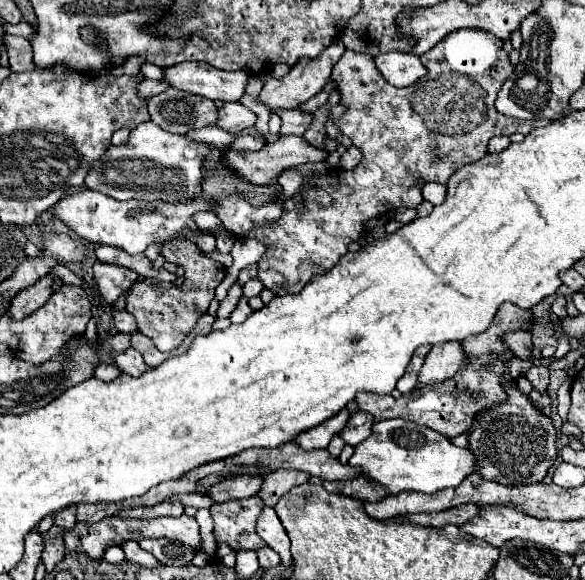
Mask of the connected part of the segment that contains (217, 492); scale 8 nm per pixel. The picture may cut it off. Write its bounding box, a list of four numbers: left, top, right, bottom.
[208,475,262,503]

